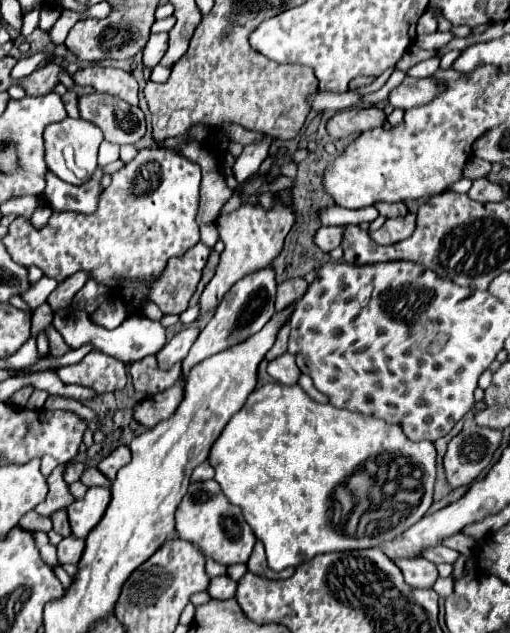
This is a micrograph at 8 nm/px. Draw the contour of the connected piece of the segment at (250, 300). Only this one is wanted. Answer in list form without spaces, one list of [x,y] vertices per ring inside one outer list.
[[[266,266],[264,270],[258,270],[256,274],[244,276],[244,280],[236,282],[228,294],[222,298],[222,302],[216,308],[216,314],[206,324],[206,328],[198,334],[196,342],[192,344],[192,350],[182,362],[182,372],[186,374],[192,366],[206,360],[208,356],[214,356],[222,350],[228,350],[234,344],[244,342],[252,334],[256,334],[274,314],[274,296],[276,296],[276,280],[274,280],[274,268]]]

